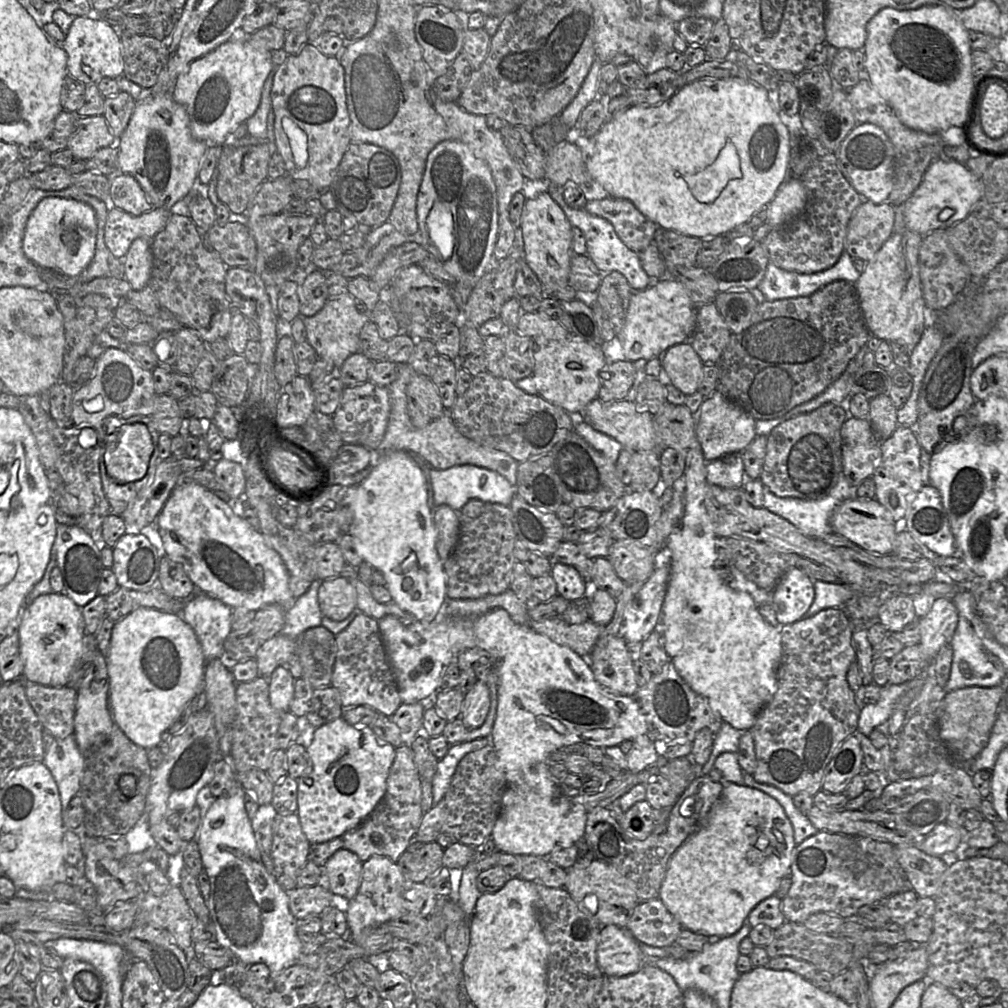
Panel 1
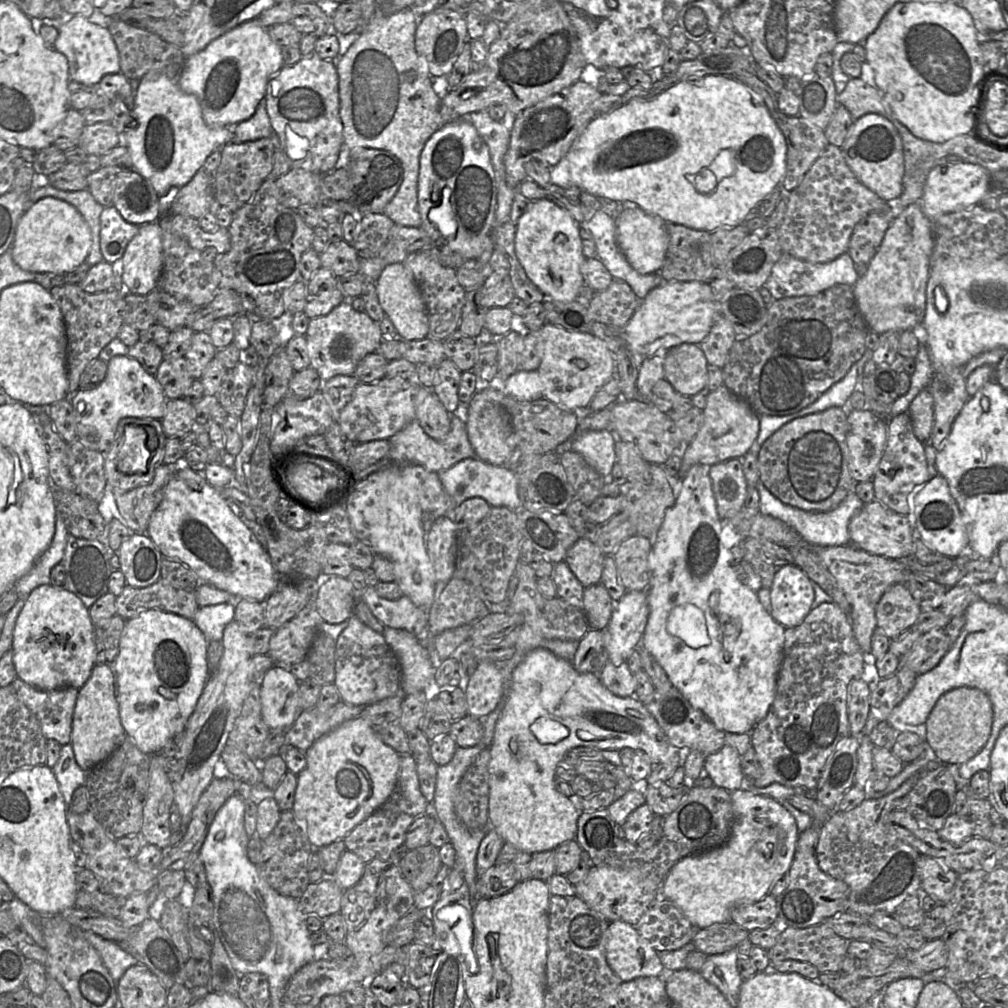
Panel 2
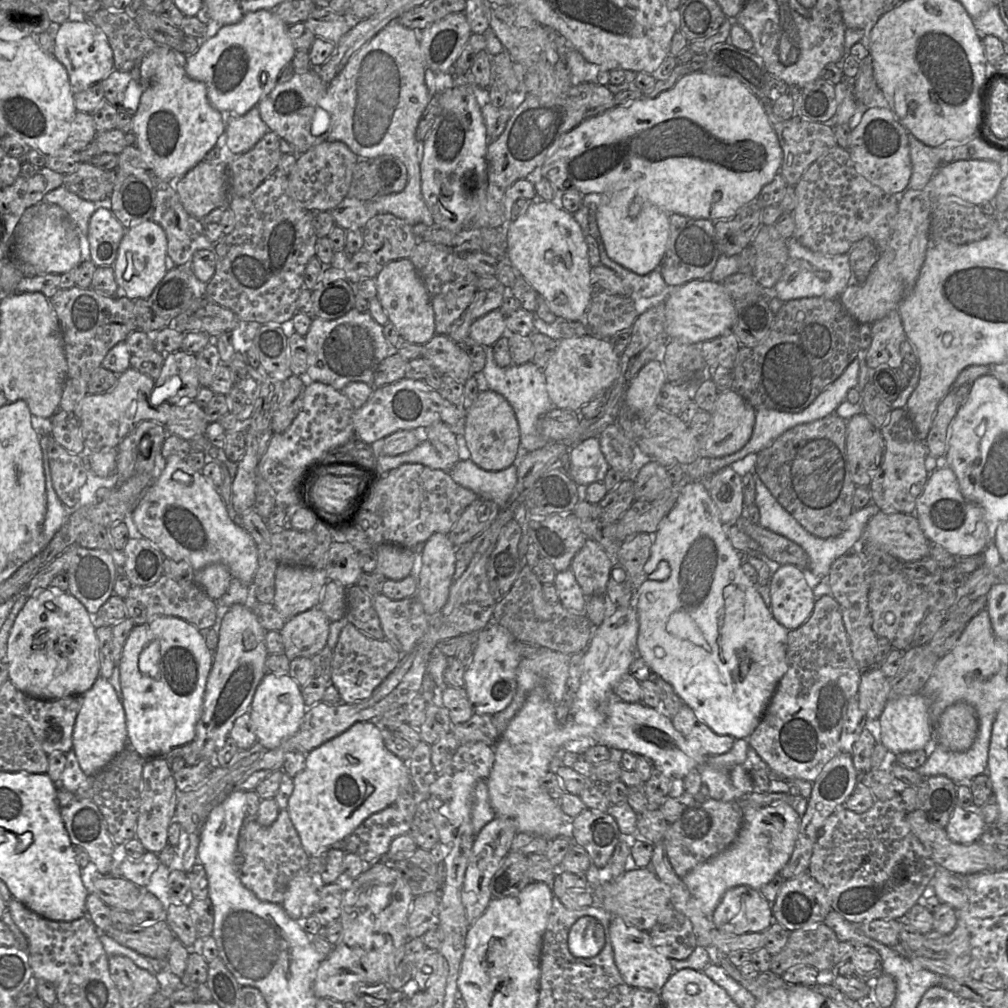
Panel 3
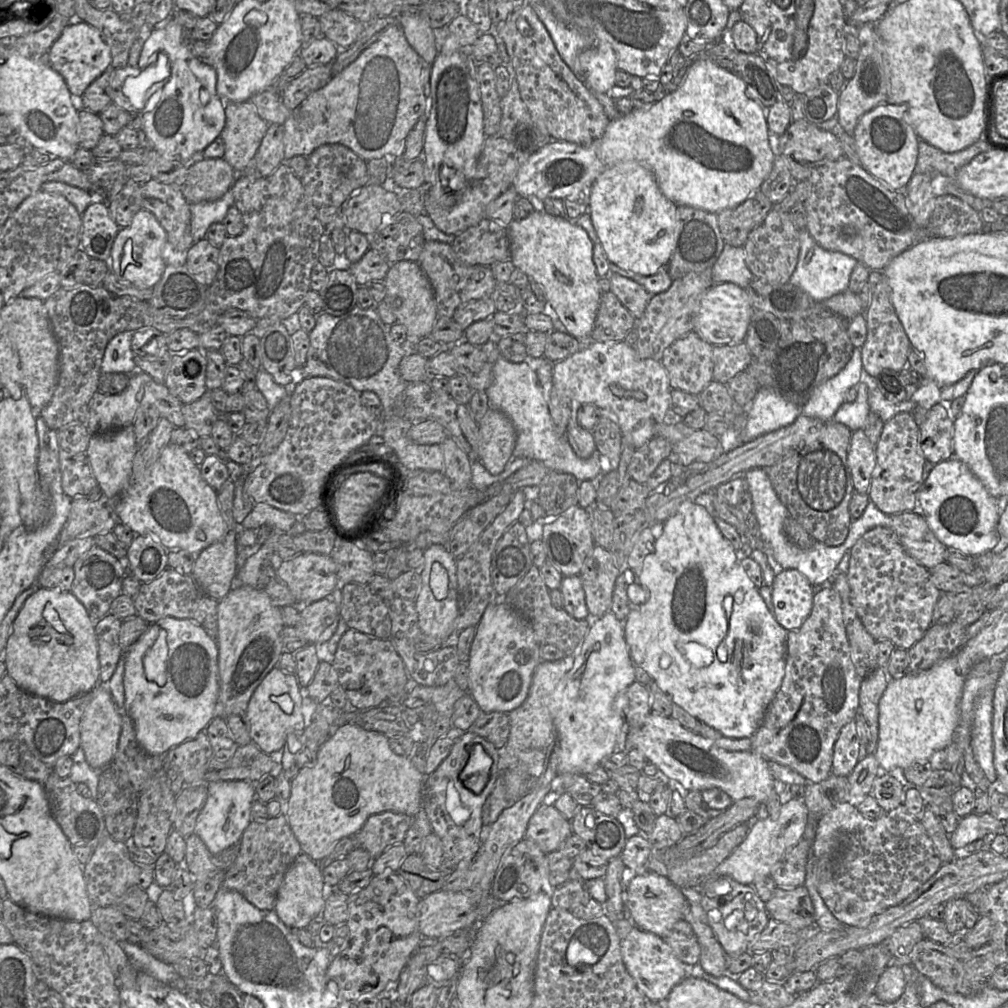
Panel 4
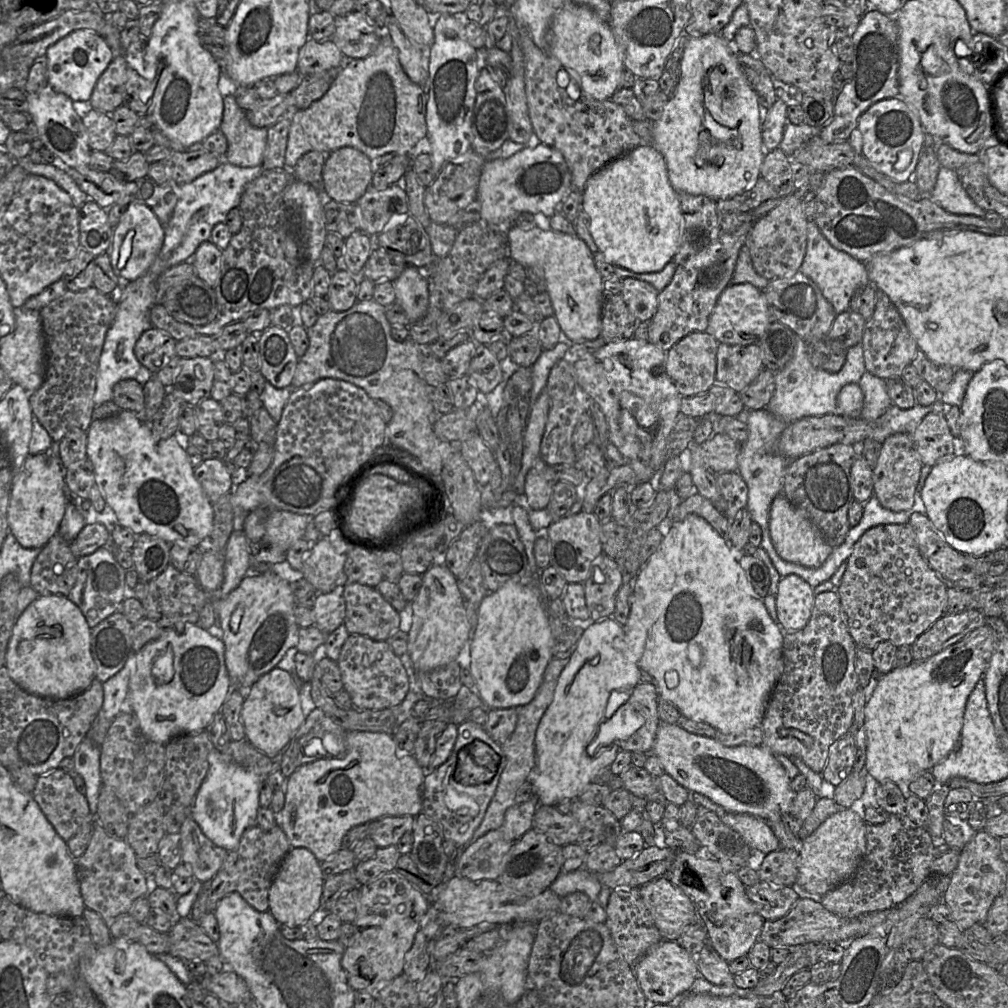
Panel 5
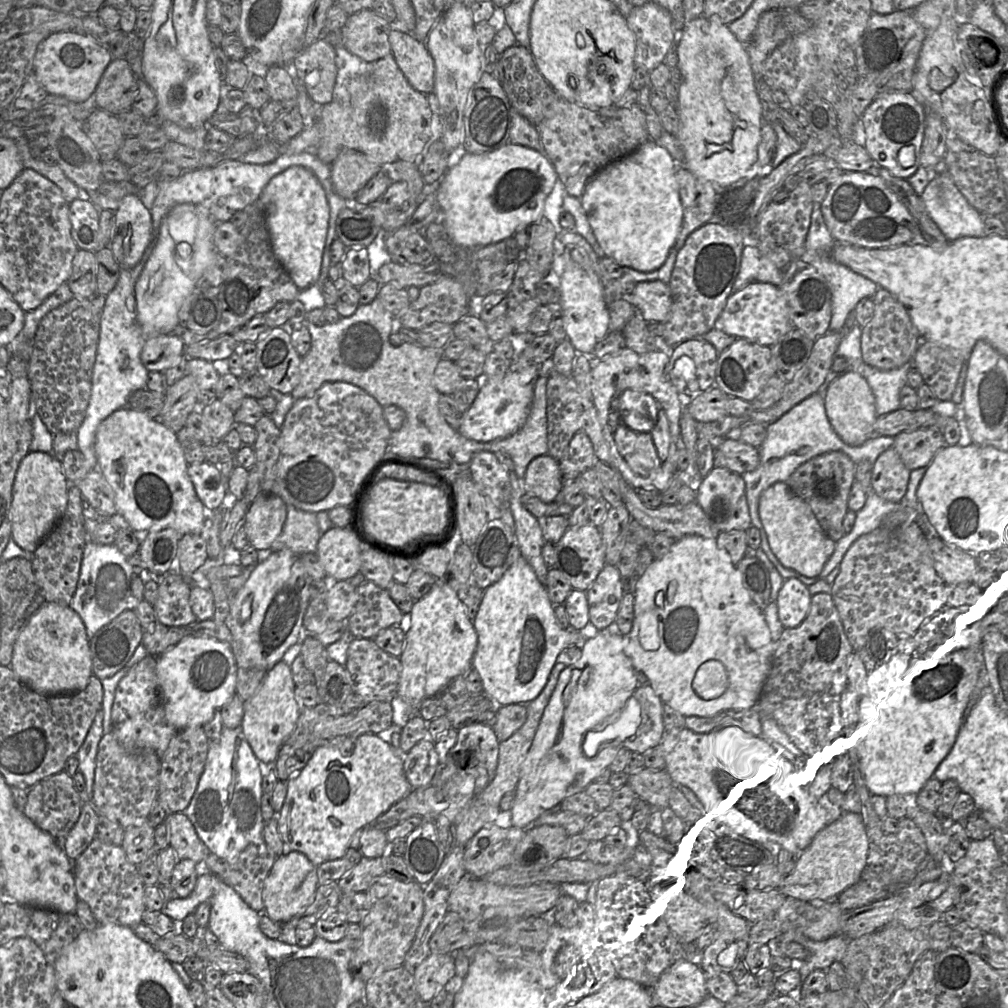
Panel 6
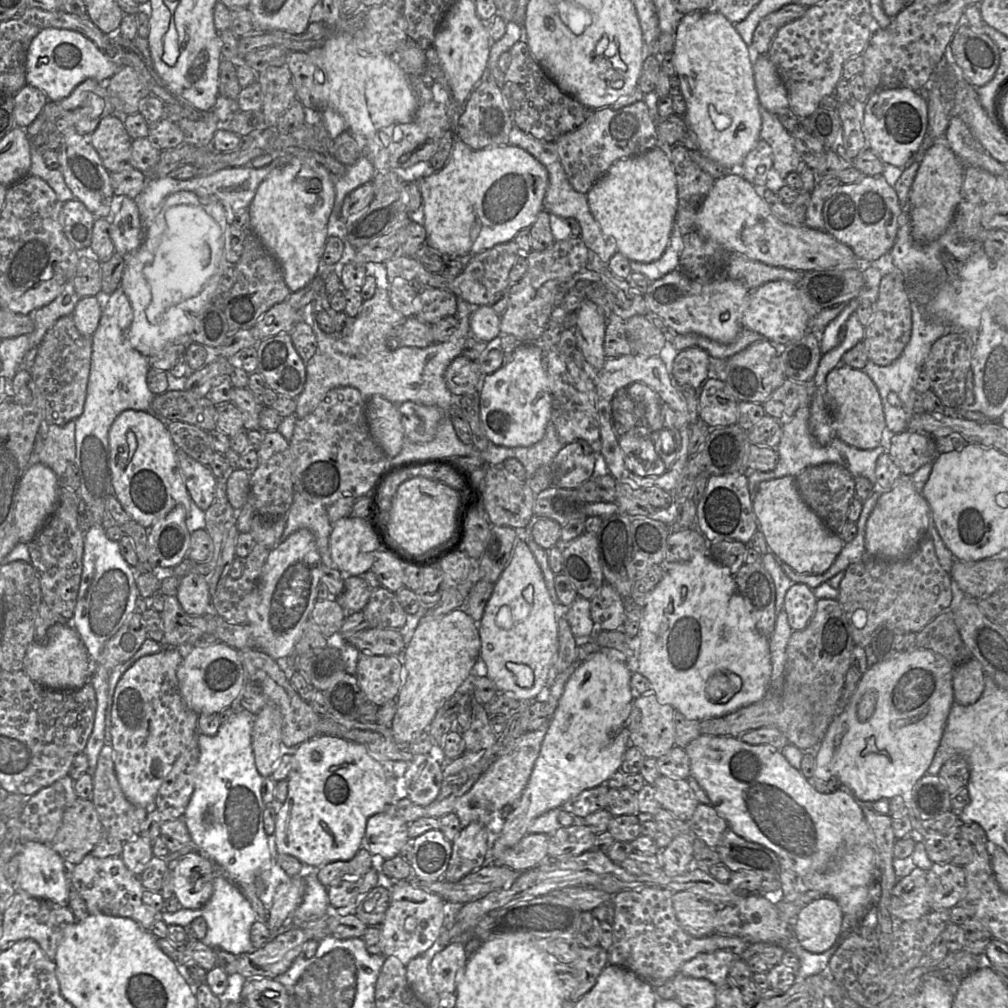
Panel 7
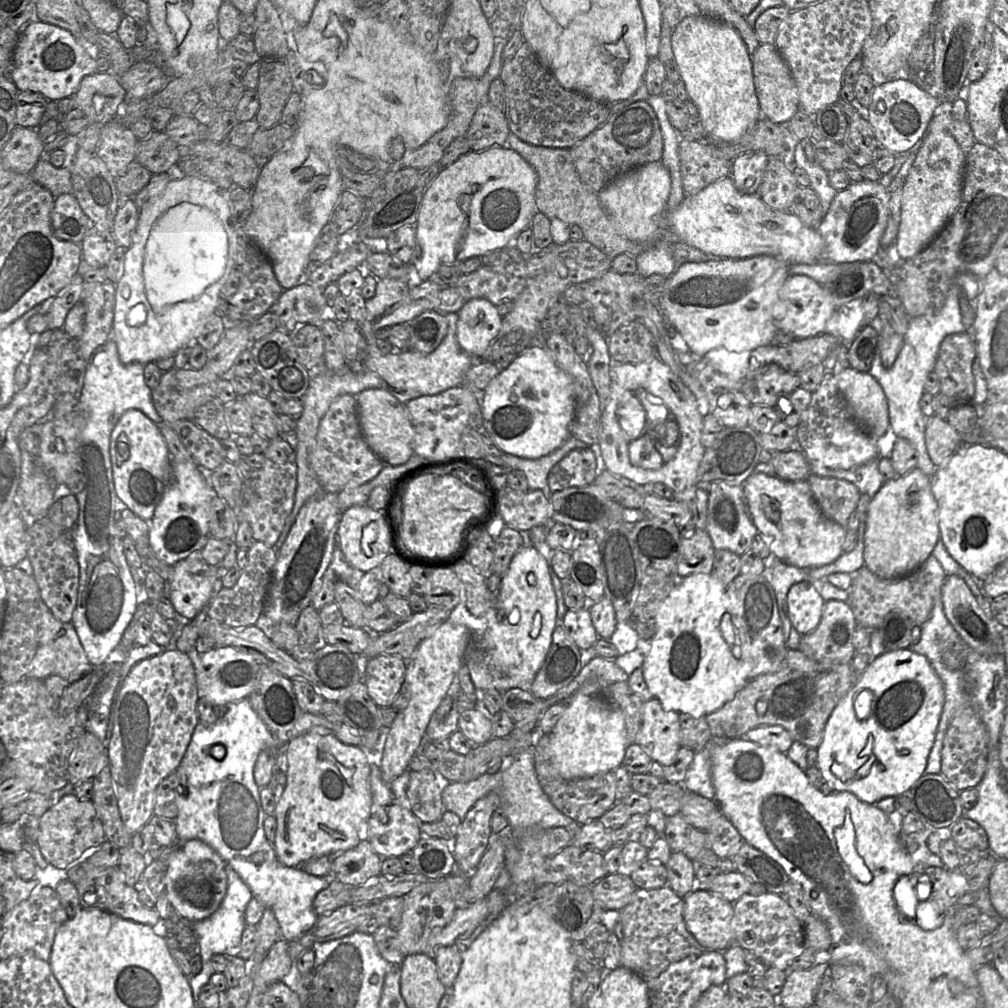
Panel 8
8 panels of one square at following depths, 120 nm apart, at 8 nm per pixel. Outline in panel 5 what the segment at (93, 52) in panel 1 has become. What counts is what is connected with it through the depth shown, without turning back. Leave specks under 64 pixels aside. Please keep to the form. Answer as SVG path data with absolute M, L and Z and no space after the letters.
M79 29L51 45L45 58L47 85L72 101L88 102L98 78L113 60L113 53L101 35L93 30Z

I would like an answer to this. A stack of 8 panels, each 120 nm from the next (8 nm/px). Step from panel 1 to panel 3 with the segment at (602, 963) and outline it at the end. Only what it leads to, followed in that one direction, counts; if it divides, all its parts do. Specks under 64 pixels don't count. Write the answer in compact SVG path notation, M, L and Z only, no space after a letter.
M611 915L610 940L614 961L623 980L633 988L660 992L674 970L670 960L655 950L649 933L627 924L619 916Z

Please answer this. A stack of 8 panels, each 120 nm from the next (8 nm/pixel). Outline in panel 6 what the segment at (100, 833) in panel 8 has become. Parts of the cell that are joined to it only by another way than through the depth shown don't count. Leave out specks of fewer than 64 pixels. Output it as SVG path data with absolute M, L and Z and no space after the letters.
M84 802L74 827L65 839L57 840L70 860L78 858L97 836L98 821L99 815L92 803Z

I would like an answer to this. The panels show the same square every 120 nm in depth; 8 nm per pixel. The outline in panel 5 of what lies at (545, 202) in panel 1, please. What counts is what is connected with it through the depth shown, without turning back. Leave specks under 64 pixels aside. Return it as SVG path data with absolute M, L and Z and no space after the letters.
M512 225L507 229L507 239L511 261L524 267L539 268L544 275L545 291L550 296L563 338L569 343L579 343L600 337L604 278L597 270L594 254L586 243L578 236L538 226L524 231Z

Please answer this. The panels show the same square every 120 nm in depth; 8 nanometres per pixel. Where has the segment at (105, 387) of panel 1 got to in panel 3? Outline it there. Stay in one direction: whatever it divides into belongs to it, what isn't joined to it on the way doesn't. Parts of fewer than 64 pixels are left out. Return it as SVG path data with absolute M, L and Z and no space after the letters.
M129 367L118 375L116 386L105 394L87 394L74 410L80 423L86 453L94 453L105 447L117 448L125 436L132 432L142 421L152 420L166 425L171 416L173 405L165 402L153 406L150 397L155 380L138 370Z

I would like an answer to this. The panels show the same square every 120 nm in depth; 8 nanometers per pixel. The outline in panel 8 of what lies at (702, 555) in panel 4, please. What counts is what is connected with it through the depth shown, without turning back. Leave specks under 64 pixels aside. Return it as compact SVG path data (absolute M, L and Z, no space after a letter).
M713 572L709 574L698 573L684 577L682 583L674 587L667 598L662 602L654 617L657 627L656 633L651 639L650 644L645 643L646 656L641 668L649 691L653 694L654 698L658 699L663 710L686 713L695 718L706 717L708 714L711 714L721 708L726 702L732 700L736 693L749 682L746 678L745 670L742 668L740 660L734 657L732 647L725 642L720 630L720 622L724 613L728 613L728 606L729 597L727 594L727 586L725 586Z

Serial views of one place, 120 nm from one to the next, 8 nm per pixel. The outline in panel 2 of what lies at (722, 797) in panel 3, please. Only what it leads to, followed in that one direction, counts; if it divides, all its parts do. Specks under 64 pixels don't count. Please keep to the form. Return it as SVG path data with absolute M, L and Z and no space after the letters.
M724 745L719 751L706 756L704 770L713 780L714 786L729 792L739 789L745 777L741 767L741 756L729 745Z

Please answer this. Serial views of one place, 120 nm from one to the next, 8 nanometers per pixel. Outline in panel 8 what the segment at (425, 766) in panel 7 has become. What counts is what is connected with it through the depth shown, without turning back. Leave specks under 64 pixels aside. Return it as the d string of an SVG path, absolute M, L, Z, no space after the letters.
M437 770L410 771L406 795L410 803L410 810L419 822L430 823L441 821L442 813L445 811L441 792L443 787L448 783L451 782L445 780Z

